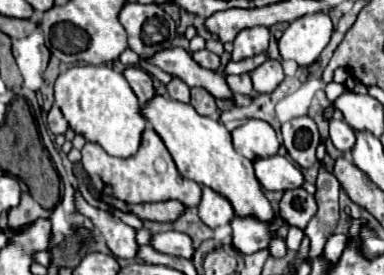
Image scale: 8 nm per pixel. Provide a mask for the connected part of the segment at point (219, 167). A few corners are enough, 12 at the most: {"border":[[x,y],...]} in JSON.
{"border":[[161,95],[143,115],[183,177],[277,217],[217,119]]}

